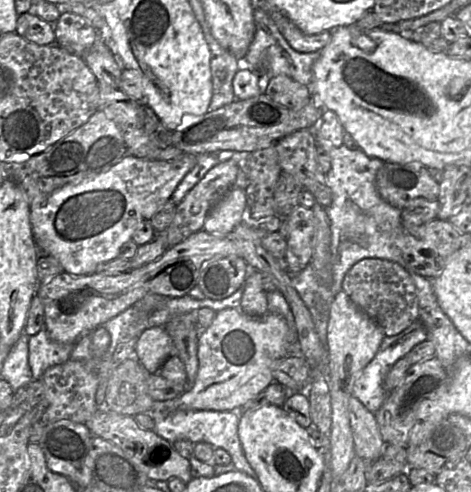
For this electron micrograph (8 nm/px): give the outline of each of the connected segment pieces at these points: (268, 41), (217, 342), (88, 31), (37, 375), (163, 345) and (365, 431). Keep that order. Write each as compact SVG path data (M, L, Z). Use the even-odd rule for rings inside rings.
M258 6L254 8L254 21L255 35L244 59L254 66L252 71L259 74L261 91L264 93L268 81L277 75L286 75L305 86L309 85L312 82L312 67L320 51L299 53L293 50L269 15Z
M234 308L220 310L216 312L212 324L206 330L200 331L197 351L198 371L193 385L178 398L155 401L155 405L163 406L167 410L230 411L240 408L274 381L271 363L288 354L290 354L290 328L282 316L267 312L261 317L252 317Z
M70 12L62 13L53 26L56 44L78 55L84 55L92 47L99 32L88 19Z
M45 328L28 339L28 362L34 380L41 379L45 371L69 360L75 347L73 344L59 343L52 340Z
M163 326L145 329L139 336L135 354L151 374L158 374L164 362L174 354L174 342Z
M354 396L349 399L348 413L356 455L366 460L375 461L383 453L386 444L380 434L375 414L368 411Z

